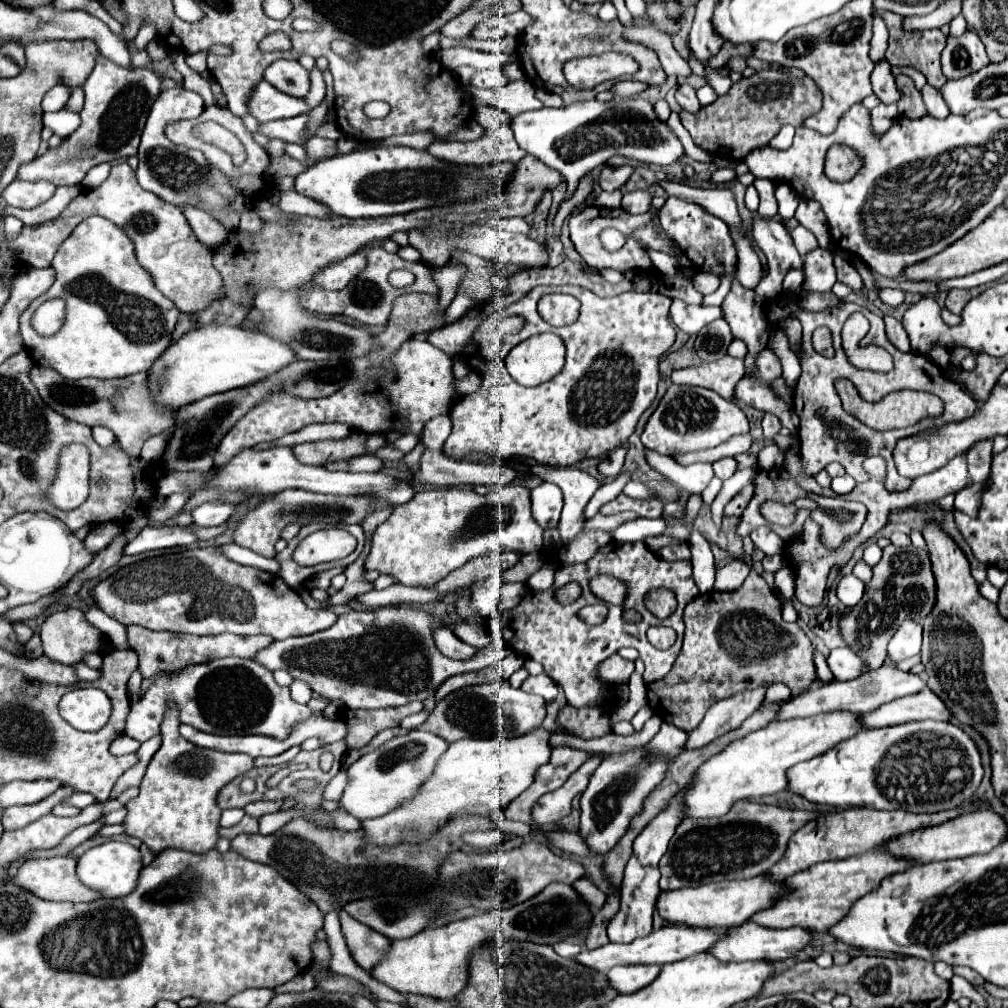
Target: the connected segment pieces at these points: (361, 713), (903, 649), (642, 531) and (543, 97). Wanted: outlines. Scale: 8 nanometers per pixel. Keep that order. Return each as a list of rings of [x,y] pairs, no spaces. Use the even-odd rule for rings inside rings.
[[[409,702],[405,706],[385,710],[345,710],[341,714],[341,720],[349,724],[349,734],[345,736],[345,742],[349,744],[349,748],[363,748],[381,730],[399,726],[405,716],[421,710],[423,702]]]
[[[905,620],[889,642],[887,658],[893,660],[893,662],[901,662],[905,658],[911,658],[911,656],[919,654],[919,650],[921,650],[921,632],[923,632],[921,624],[913,622],[913,620]]]
[[[635,518],[629,522],[623,522],[617,530],[613,530],[615,542],[637,542],[645,540],[647,536],[661,536],[667,530],[665,522],[661,518]]]
[[[538,88],[536,91],[536,97],[543,103],[545,107],[561,107],[563,106],[563,100],[558,94],[553,94],[549,90],[543,90]]]

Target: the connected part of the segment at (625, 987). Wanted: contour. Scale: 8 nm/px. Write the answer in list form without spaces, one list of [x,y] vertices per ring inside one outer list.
[[[617,966],[609,970],[609,982],[615,990],[619,990],[621,994],[633,994],[639,988],[649,986],[655,978],[657,972],[661,972],[661,966]]]

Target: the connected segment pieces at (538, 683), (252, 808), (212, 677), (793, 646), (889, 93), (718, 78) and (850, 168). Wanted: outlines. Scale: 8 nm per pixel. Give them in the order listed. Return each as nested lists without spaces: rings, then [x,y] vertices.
[[[547,674],[529,676],[529,678],[523,682],[521,690],[529,692],[529,694],[537,694],[537,696],[541,696],[545,702],[553,702],[555,696],[557,696],[557,692],[559,692],[557,684],[555,684]]]
[[[273,800],[273,802],[251,802],[251,804],[245,806],[245,812],[249,816],[253,816],[253,818],[261,818],[265,814],[271,814],[271,812],[281,810],[281,804],[283,802],[279,802],[279,800]]]
[[[219,658],[207,664],[191,664],[177,672],[159,674],[145,696],[137,704],[131,704],[125,734],[139,742],[157,736],[169,702],[177,704],[181,724],[189,724],[209,734],[265,734],[285,738],[293,724],[319,714],[309,706],[291,700],[289,688],[279,686],[273,680],[273,674],[265,666],[255,664],[255,660]]]
[[[753,568],[735,592],[699,594],[685,608],[685,640],[669,676],[647,684],[653,712],[667,724],[685,732],[699,726],[705,706],[763,684],[783,682],[793,692],[805,690],[815,680],[813,644],[799,628],[781,618],[781,602]]]
[[[879,62],[871,74],[871,82],[873,82],[873,94],[883,102],[883,104],[895,104],[901,94],[895,86],[895,78],[891,74],[891,68],[887,62]]]
[[[707,68],[707,72],[709,72],[707,84],[711,84],[713,90],[715,90],[719,96],[727,94],[727,90],[731,88],[731,80],[729,80],[727,76],[721,76],[721,74],[719,74],[717,70],[713,70],[713,68]]]
[[[833,145],[829,148],[825,159],[825,174],[835,182],[847,182],[858,172],[863,161],[857,152],[845,145]]]

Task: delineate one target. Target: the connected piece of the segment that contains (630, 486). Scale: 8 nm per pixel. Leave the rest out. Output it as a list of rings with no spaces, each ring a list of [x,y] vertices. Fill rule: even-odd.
[[[630,481],[626,484],[623,490],[624,494],[639,499],[655,498],[655,493],[651,492],[643,483]]]

